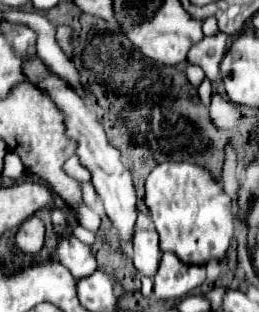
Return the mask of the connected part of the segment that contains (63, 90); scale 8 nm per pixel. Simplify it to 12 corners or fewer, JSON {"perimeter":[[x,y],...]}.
{"perimeter":[[39,59],[25,73],[69,115],[69,137],[121,243],[137,193],[95,113]]}

